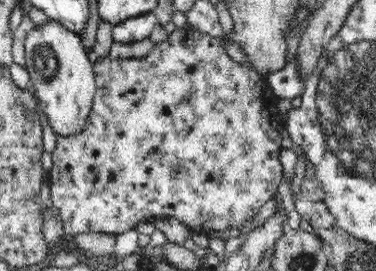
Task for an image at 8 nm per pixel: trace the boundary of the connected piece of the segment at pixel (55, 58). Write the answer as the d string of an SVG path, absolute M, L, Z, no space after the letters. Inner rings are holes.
M49 20L41 26L31 29L24 41L26 52L26 69L29 71L31 83L34 85L35 94L40 102L40 106L47 118L48 125L58 136L73 136L80 134L89 120L89 112L93 104L97 85L95 80L94 64L87 57L87 50L83 46L82 40L77 33L67 30L62 24L55 20Z

